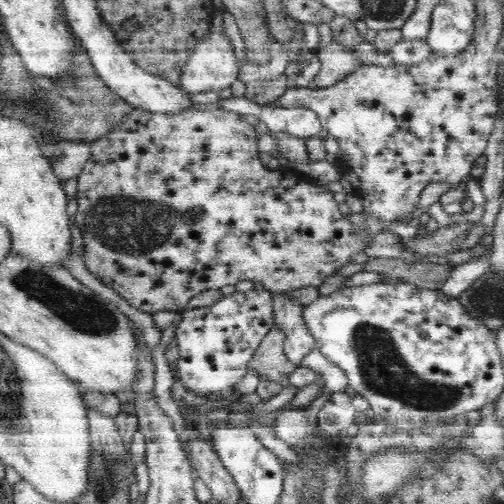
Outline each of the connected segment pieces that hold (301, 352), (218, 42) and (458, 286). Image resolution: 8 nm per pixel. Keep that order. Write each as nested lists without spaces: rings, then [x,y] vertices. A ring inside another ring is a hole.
[[[289,292],[273,294],[274,327],[284,331],[286,340],[283,342],[283,351],[287,362],[297,365],[310,352],[315,349],[316,339],[304,326],[302,310],[304,305],[288,299]]]
[[[210,32],[185,62],[180,88],[190,94],[232,87],[241,70],[234,50],[226,34]]]
[[[489,259],[465,262],[452,268],[448,280],[440,291],[448,297],[457,298],[467,292],[484,273],[490,271]]]

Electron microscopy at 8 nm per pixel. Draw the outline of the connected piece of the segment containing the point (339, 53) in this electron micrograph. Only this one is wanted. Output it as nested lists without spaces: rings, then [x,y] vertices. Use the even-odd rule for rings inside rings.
[[[338,43],[319,48],[317,51],[321,68],[315,80],[312,80],[306,88],[328,88],[341,82],[347,75],[353,74],[356,69],[361,68],[360,61],[354,52],[347,50]]]

